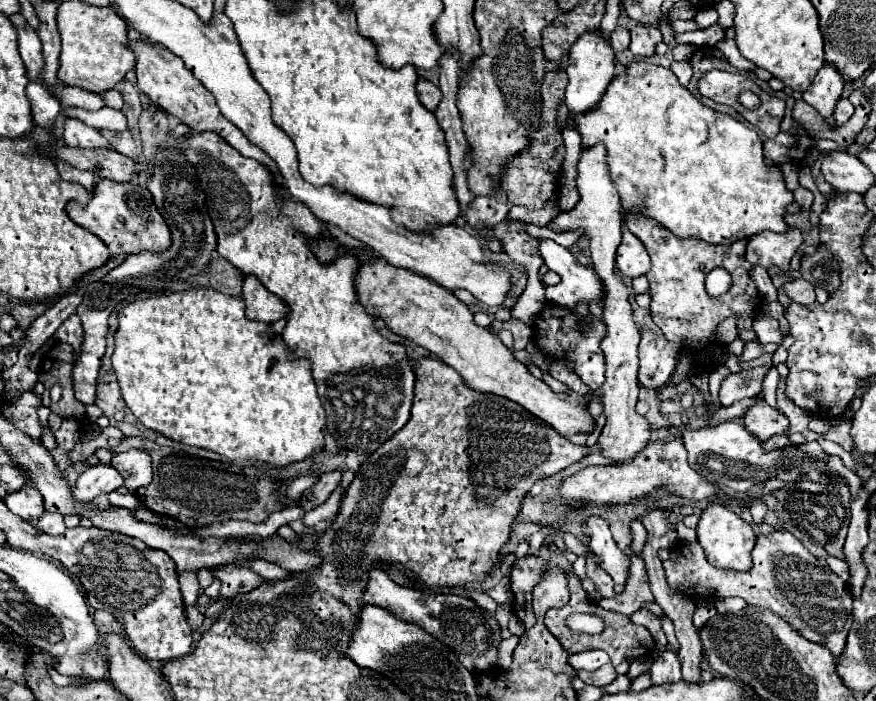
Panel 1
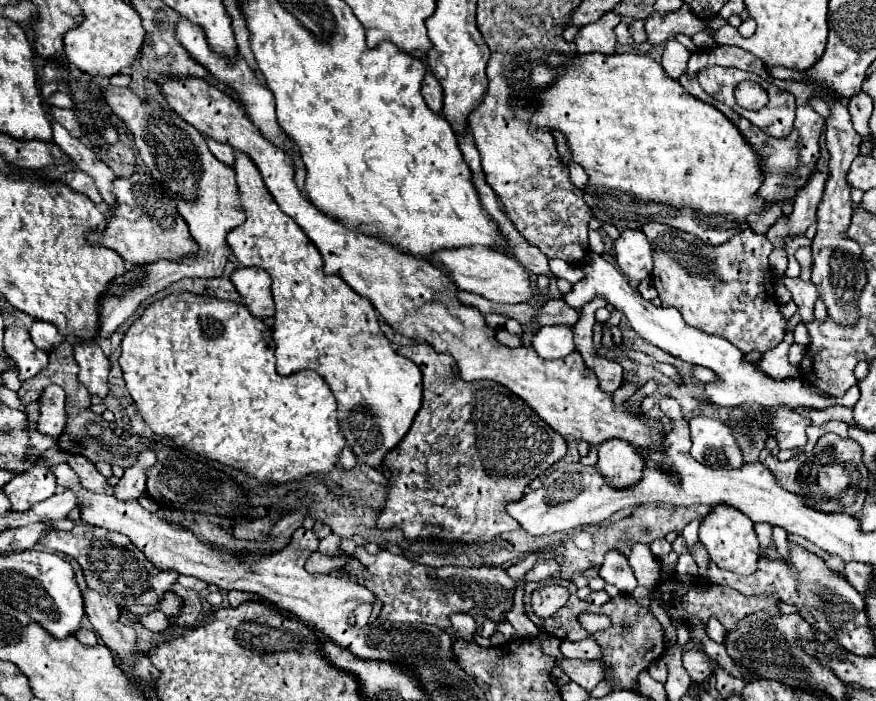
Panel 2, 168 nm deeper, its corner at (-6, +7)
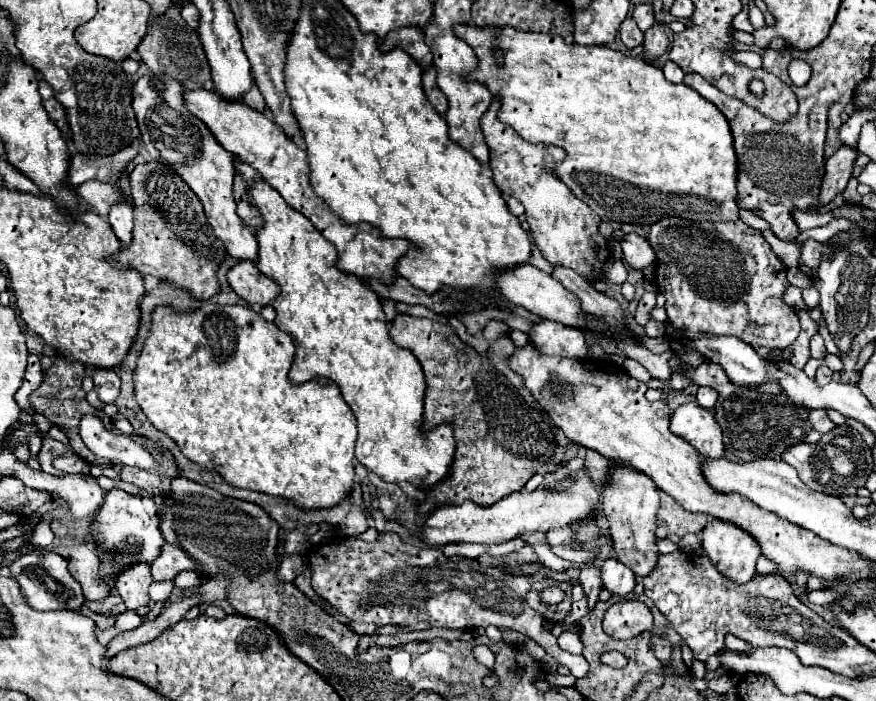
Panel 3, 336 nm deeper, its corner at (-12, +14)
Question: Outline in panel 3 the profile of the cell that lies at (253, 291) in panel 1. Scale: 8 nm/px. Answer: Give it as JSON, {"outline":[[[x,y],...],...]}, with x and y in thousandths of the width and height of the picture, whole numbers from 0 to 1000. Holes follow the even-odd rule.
{"outline":[[[287,371],[271,374],[261,385],[259,399],[264,411],[284,434],[298,434],[298,437],[312,434],[321,417],[318,405],[312,397],[296,388],[296,382]]]}

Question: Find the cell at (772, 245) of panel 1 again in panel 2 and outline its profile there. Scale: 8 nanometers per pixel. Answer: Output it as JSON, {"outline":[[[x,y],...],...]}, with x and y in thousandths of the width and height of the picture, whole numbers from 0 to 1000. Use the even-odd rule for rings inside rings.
{"outline":[[[928,247],[924,261],[912,272],[908,284],[905,304],[901,310],[889,310],[889,315],[878,327],[876,338],[885,352],[894,352],[894,341],[898,335],[917,335],[926,318],[930,318],[933,292],[937,290],[937,275],[942,270],[942,258],[946,247]]]}

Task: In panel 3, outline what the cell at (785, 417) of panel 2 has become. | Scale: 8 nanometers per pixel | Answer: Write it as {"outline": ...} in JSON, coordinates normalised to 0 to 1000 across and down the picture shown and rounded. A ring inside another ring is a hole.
{"outline":[[[924,585],[924,602],[926,602],[928,613],[933,613],[937,619],[942,619],[949,611],[953,611],[949,596],[944,593],[944,585]]]}

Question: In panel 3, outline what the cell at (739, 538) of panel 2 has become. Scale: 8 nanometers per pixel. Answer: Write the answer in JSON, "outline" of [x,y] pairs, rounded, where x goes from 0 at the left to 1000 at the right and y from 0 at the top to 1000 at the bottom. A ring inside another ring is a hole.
{"outline":[[[816,739],[803,753],[800,776],[812,805],[832,827],[850,833],[862,822],[862,802],[869,793],[869,782],[848,753]]]}

